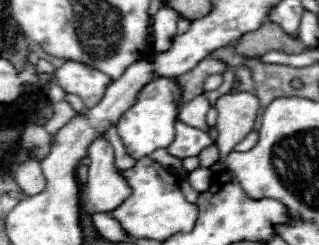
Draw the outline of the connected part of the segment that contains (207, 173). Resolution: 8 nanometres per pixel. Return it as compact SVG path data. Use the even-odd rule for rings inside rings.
M193 170L193 172L189 172L187 180L189 180L189 184L191 184L197 192L203 192L203 190L209 188L211 176L213 176L211 170Z

